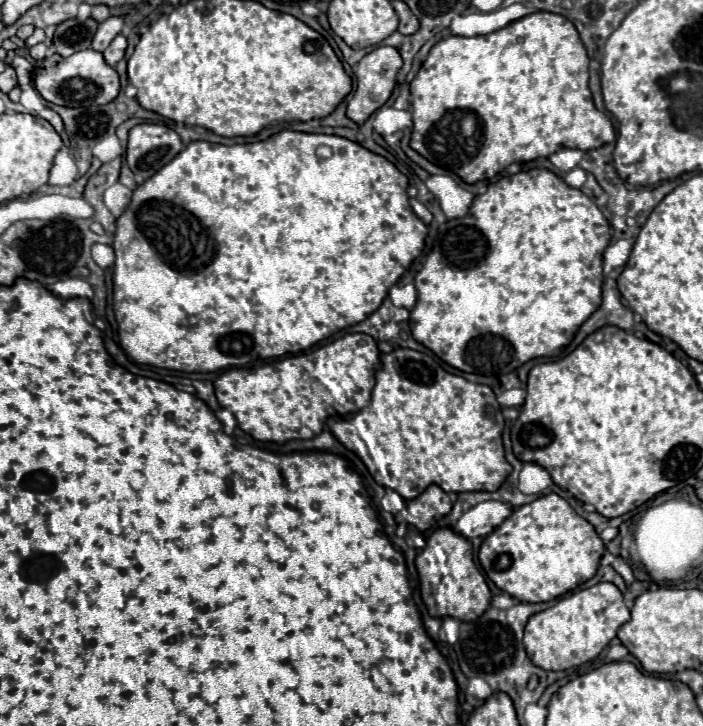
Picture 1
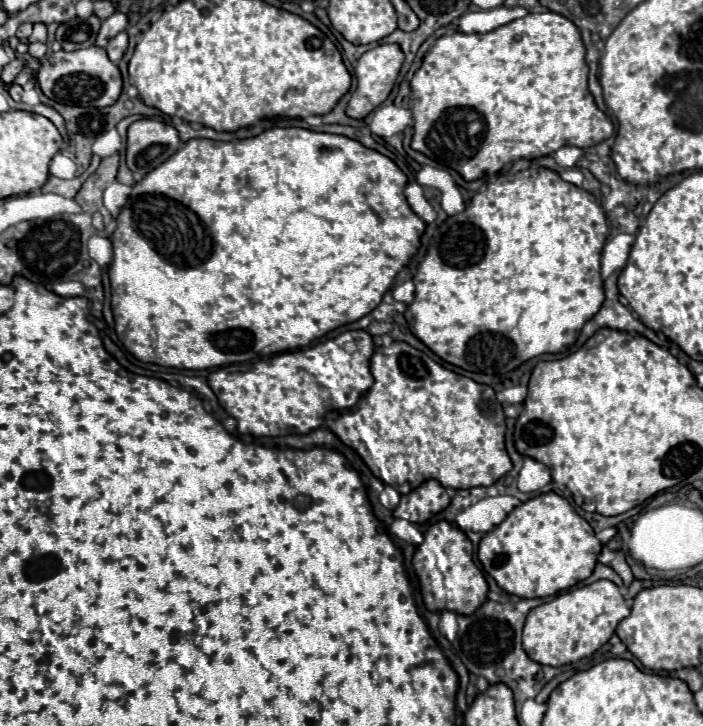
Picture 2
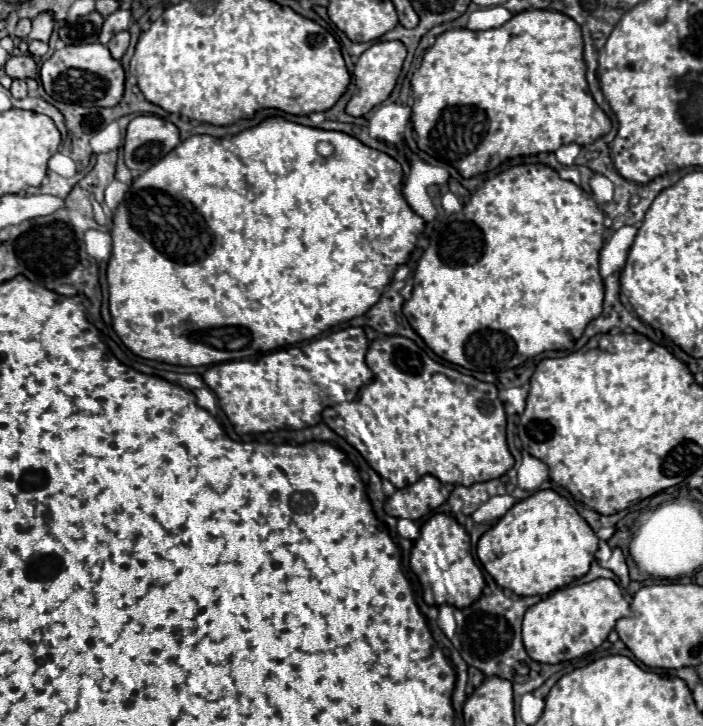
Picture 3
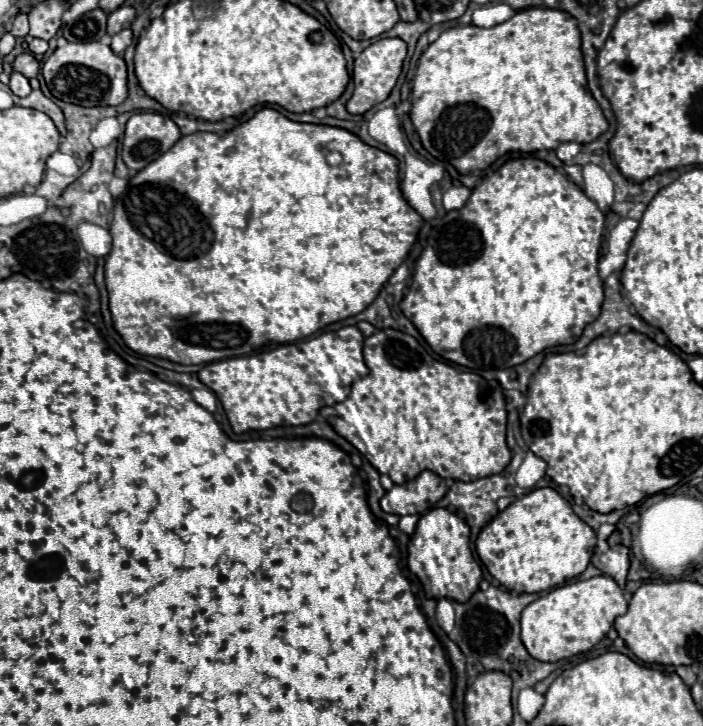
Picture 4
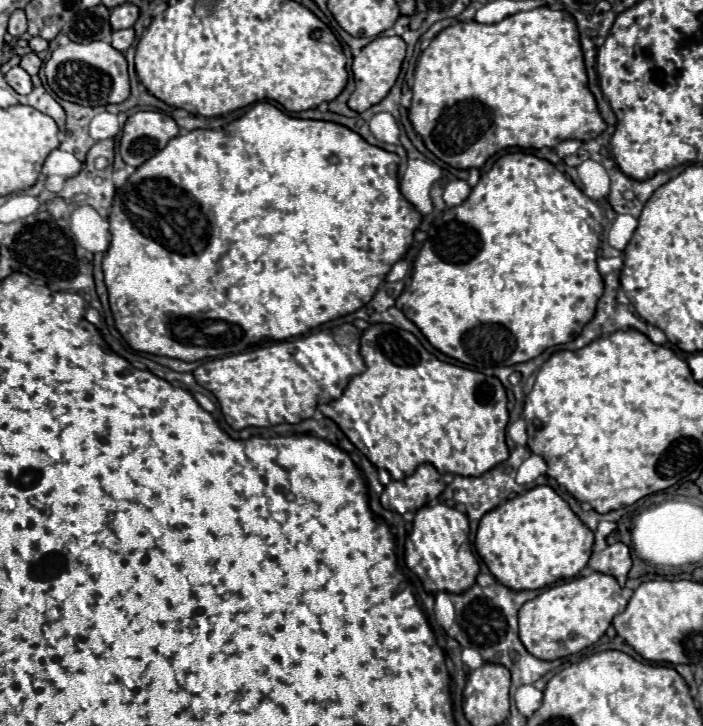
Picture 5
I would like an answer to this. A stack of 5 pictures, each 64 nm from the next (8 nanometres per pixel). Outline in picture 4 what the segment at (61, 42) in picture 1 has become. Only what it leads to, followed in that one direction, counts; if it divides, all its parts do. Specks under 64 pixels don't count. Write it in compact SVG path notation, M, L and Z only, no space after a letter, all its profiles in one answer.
M96 8L80 16L72 26L64 26L64 38L68 42L92 42L106 38L106 18L108 14L102 8Z

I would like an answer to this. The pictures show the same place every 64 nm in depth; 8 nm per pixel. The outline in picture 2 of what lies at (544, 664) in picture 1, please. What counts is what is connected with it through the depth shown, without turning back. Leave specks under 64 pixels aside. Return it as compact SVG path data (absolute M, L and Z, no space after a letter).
M598 580L568 590L528 612L524 624L524 650L534 662L544 666L578 662L580 658L594 654L602 644L606 644L618 622L626 616L630 616L630 608L626 606L618 586L610 580Z

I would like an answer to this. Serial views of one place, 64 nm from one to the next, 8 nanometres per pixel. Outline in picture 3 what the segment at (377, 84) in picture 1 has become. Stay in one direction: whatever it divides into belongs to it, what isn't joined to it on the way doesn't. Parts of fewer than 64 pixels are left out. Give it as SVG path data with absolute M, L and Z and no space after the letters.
M400 40L376 42L366 52L362 52L360 58L356 60L356 66L354 66L356 92L350 98L350 102L346 106L346 112L350 116L366 116L374 106L382 104L396 86L396 80L400 76L402 64L404 64L404 58L406 58L406 46Z

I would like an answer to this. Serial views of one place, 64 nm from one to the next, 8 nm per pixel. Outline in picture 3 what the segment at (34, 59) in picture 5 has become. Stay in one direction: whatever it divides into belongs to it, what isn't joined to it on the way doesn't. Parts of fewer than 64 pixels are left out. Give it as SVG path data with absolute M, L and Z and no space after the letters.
M30 54L10 56L10 60L6 62L4 68L6 68L6 74L10 78L32 78L38 72L38 66Z

